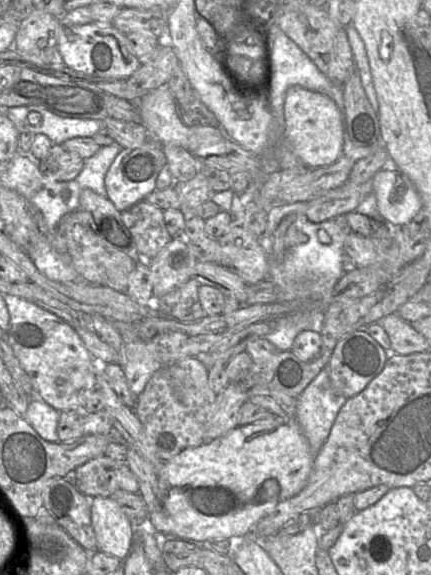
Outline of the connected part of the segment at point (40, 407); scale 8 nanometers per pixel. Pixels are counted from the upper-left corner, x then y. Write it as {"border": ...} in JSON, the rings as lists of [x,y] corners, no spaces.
{"border":[[[30,400],[25,420],[46,441],[57,442],[60,412],[43,400]]]}

